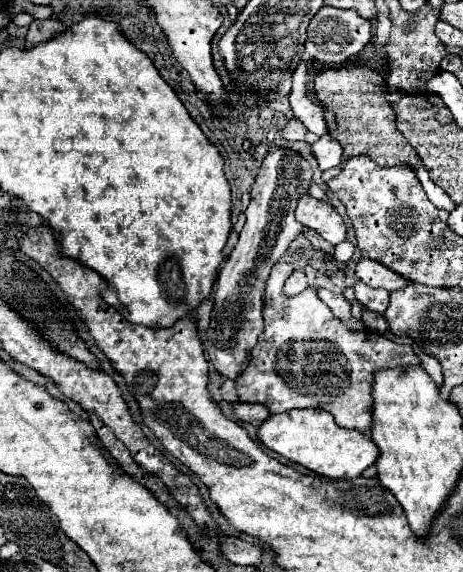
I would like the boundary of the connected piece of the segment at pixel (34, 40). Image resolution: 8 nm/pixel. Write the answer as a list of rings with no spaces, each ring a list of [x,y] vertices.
[[[33,20],[31,26],[29,26],[29,32],[27,32],[27,42],[25,42],[25,48],[33,48],[41,42],[47,42],[51,38],[55,38],[57,34],[61,34],[65,28],[61,22],[57,20]]]

